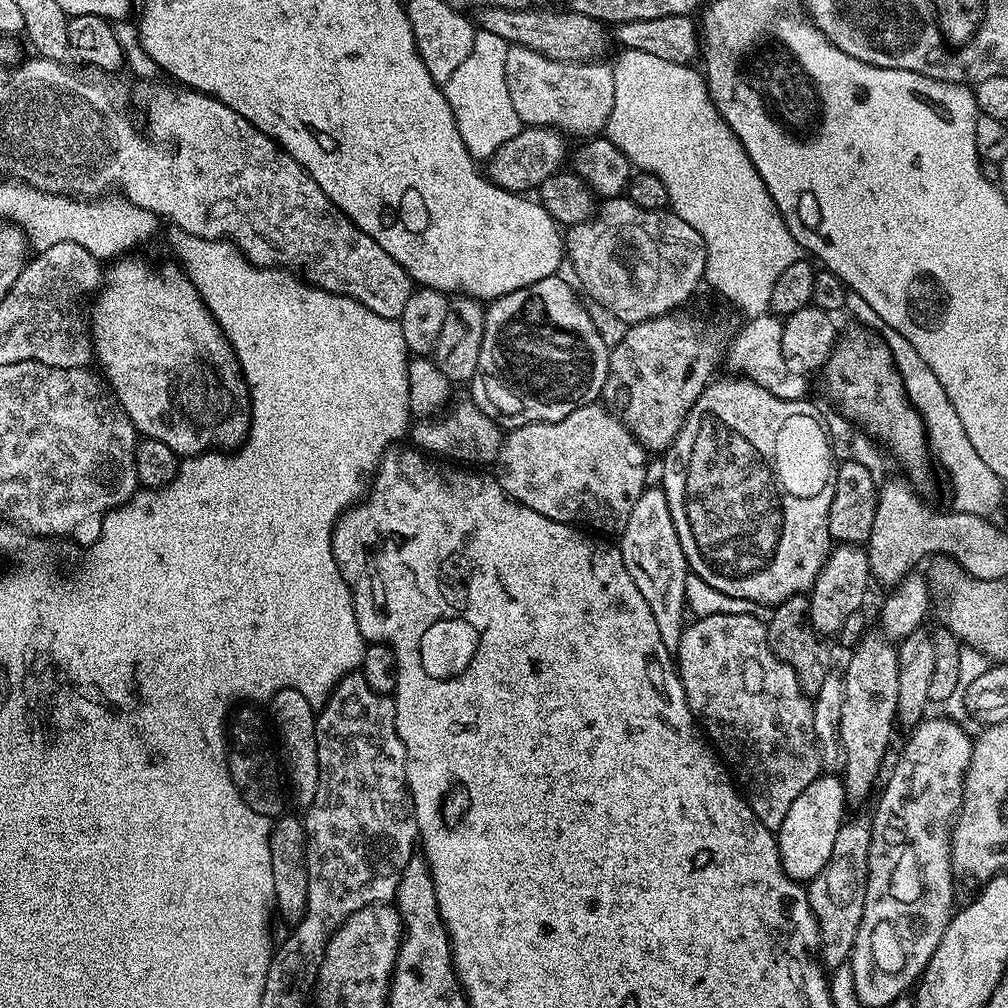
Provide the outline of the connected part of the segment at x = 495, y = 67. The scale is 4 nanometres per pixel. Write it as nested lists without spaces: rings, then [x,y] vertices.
[[[477,31],[470,54],[466,54],[466,59],[460,63],[458,70],[454,70],[454,74],[450,74],[450,78],[442,85],[446,102],[450,102],[450,110],[454,114],[454,122],[458,122],[458,134],[462,134],[466,150],[478,162],[489,160],[522,127],[514,105],[510,103],[510,93],[506,91],[506,54],[509,47],[506,41],[498,38],[498,34]]]

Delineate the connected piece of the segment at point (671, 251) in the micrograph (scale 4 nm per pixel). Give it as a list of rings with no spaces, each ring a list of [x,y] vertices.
[[[608,198],[603,201],[595,209],[593,215],[588,220],[582,221],[580,224],[574,224],[569,227],[566,232],[566,260],[569,264],[572,263],[572,268],[576,271],[576,276],[580,279],[579,287],[585,288],[588,291],[587,299],[593,300],[596,304],[601,304],[608,312],[613,312],[618,319],[624,323],[624,326],[631,326],[638,322],[646,322],[652,320],[655,316],[669,315],[684,304],[692,295],[696,292],[696,287],[701,287],[704,271],[706,270],[706,246],[702,242],[702,234],[698,234],[698,230],[694,230],[694,226],[688,225],[686,222],[682,222],[682,218],[678,218],[675,212],[671,210],[665,210],[662,212],[655,212],[654,210],[642,210],[635,204],[633,200],[627,198]]]

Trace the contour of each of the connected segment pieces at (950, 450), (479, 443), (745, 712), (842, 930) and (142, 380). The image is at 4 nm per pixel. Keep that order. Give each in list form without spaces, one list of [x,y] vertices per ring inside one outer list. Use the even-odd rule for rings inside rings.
[[[937,380],[934,381],[934,396],[928,396],[928,404],[924,406],[924,413],[920,417],[928,435],[931,459],[948,479],[948,492],[952,495],[951,511],[991,517],[991,512],[1004,500],[1005,481],[1000,480],[998,474],[994,474],[994,470],[982,462],[982,458],[978,458],[974,446],[970,446],[970,438],[966,438],[966,430],[962,430],[958,413],[954,411],[950,398],[946,398],[946,390],[942,390]]]
[[[464,398],[461,404],[453,403],[443,414],[435,418],[424,418],[413,423],[410,428],[410,440],[419,451],[432,458],[445,456],[445,461],[455,462],[460,466],[491,465],[500,452],[502,439],[501,425],[491,420],[471,399]]]
[[[710,614],[693,619],[684,629],[681,642],[674,653],[674,663],[680,673],[680,681],[686,694],[686,702],[692,711],[692,717],[700,725],[705,737],[714,745],[715,751],[722,757],[723,763],[730,769],[735,783],[738,785],[743,797],[747,800],[750,810],[762,822],[762,826],[773,830],[782,826],[786,819],[786,810],[794,803],[794,798],[810,786],[816,777],[821,775],[820,767],[820,747],[816,744],[816,734],[814,732],[814,710],[812,700],[802,690],[798,682],[798,674],[786,662],[782,662],[774,654],[774,650],[768,645],[768,626],[765,621],[754,618],[750,614]]]
[[[867,815],[851,816],[841,823],[838,838],[834,838],[830,862],[826,862],[826,866],[822,866],[822,870],[807,885],[812,913],[820,927],[819,957],[828,970],[849,963],[854,938],[858,938],[858,926],[862,926],[862,910],[866,907],[872,821]]]
[[[132,254],[123,258],[116,258],[111,261],[112,269],[103,273],[103,281],[98,289],[98,295],[90,308],[90,331],[92,338],[92,350],[94,360],[100,363],[99,371],[103,379],[116,396],[116,401],[126,410],[130,422],[136,427],[137,433],[141,437],[158,442],[166,442],[170,450],[174,450],[177,457],[187,458],[189,456],[199,456],[202,452],[213,450],[235,450],[244,443],[248,437],[248,427],[252,424],[252,406],[248,399],[248,383],[244,380],[240,372],[240,364],[236,360],[228,339],[224,336],[224,331],[218,326],[218,322],[210,314],[210,310],[204,304],[199,290],[189,282],[187,276],[179,267],[176,268],[151,268],[144,260],[135,260]]]

